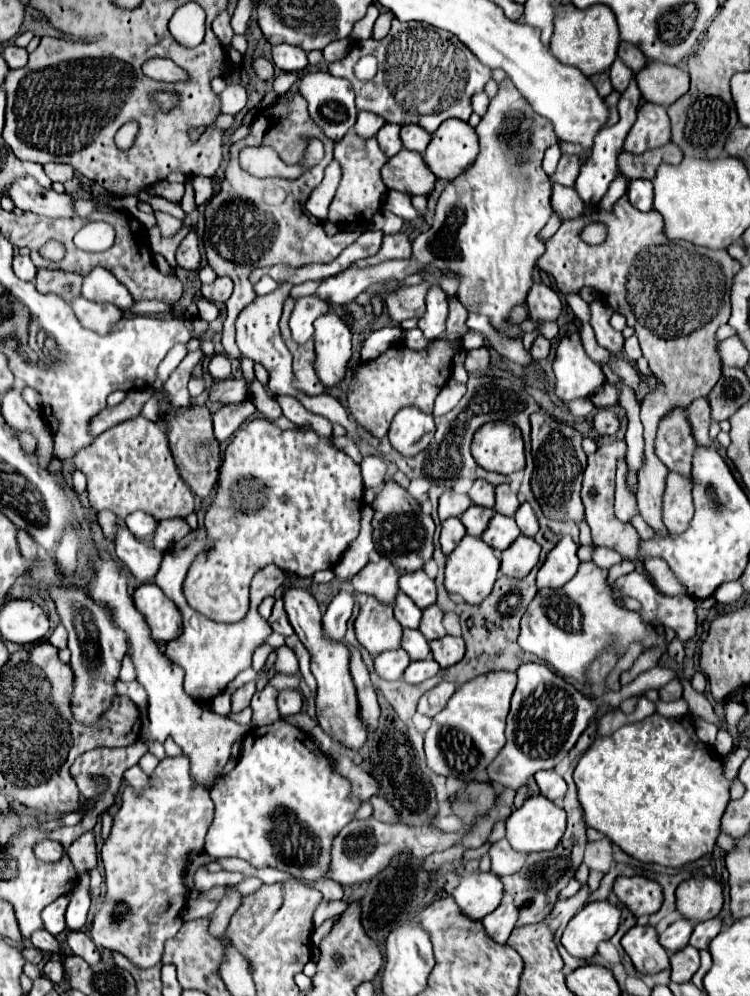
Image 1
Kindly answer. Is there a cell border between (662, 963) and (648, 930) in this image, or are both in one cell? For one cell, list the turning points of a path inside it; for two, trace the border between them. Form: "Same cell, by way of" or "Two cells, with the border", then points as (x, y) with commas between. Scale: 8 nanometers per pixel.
Same cell, by way of (652, 947)

